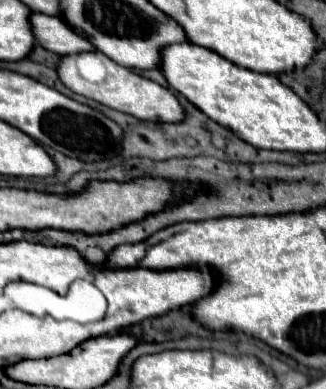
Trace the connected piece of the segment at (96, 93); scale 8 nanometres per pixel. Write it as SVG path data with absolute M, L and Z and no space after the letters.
M100 51L79 54L78 67L76 67L76 55L64 57L58 65L58 75L60 75L62 83L68 89L72 89L74 93L94 99L112 109L136 115L138 119L152 119L154 123L182 123L186 119L184 107L180 105L180 101L176 99L176 95L170 89L166 89L146 77L140 77L138 73L134 73L132 69L128 69L120 63L114 63L110 57L102 55Z

